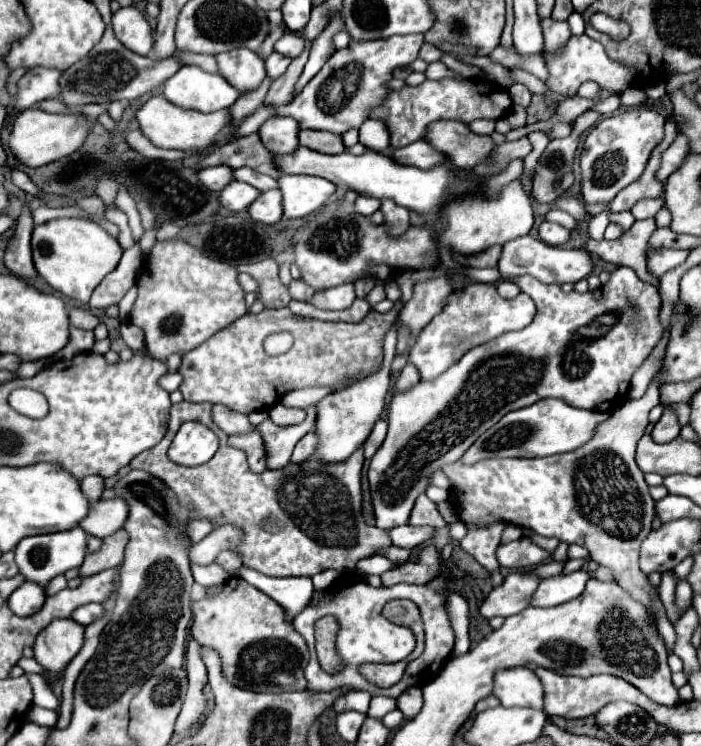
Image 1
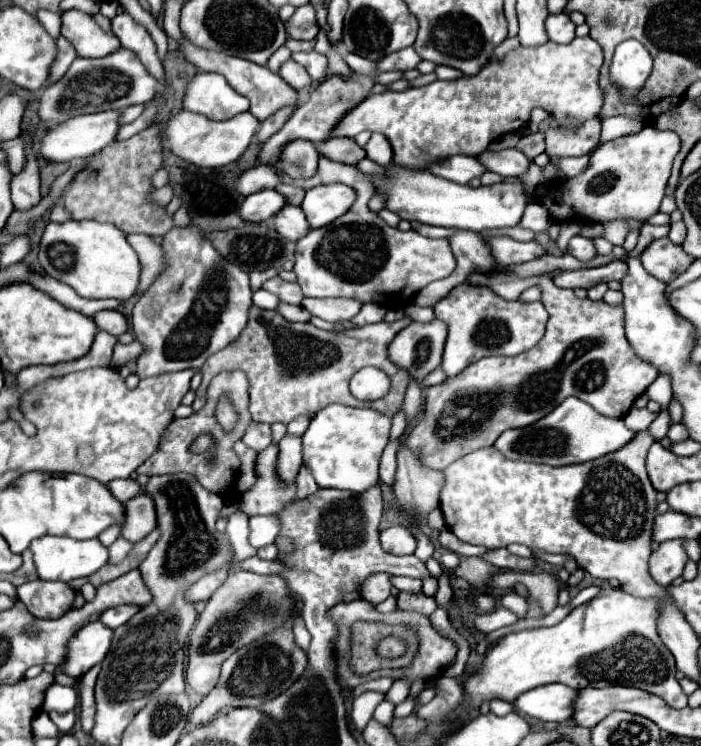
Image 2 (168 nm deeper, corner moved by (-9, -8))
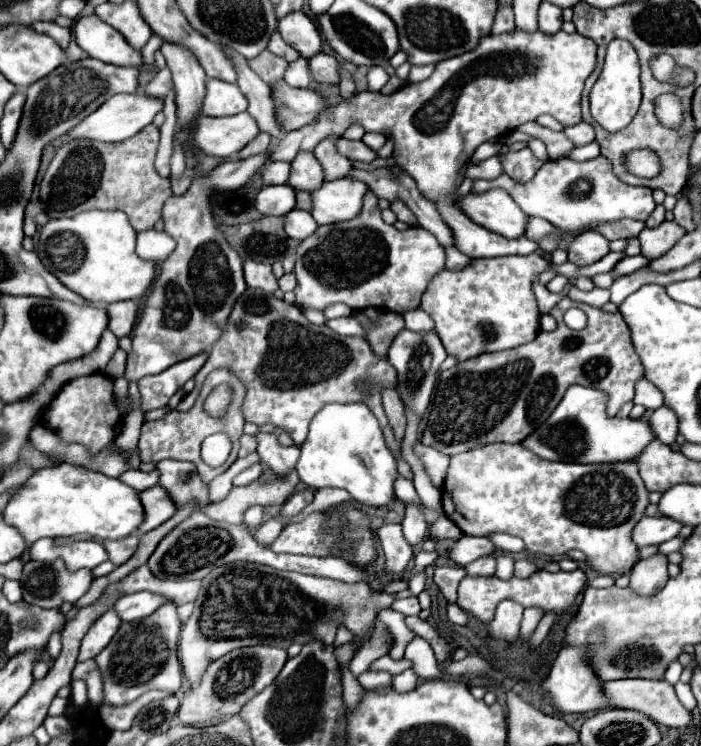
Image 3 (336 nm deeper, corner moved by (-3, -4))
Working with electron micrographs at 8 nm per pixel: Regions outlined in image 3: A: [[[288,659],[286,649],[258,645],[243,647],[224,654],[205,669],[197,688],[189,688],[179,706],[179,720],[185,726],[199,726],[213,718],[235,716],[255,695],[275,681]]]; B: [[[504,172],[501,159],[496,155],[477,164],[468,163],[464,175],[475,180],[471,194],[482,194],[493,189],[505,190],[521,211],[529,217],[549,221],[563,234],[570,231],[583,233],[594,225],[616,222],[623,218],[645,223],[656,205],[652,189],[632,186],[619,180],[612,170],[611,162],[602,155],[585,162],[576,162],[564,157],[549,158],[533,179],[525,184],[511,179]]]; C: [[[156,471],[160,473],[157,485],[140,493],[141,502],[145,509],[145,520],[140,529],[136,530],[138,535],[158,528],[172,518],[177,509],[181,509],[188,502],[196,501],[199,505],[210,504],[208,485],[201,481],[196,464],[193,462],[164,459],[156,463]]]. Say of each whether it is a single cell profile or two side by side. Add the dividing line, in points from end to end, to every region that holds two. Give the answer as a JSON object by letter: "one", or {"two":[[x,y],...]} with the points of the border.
{"A":"one","B":{"two":[[503,174],[493,179],[478,178],[475,180]]},"C":{"two":[[157,483],[172,498],[178,508]]}}

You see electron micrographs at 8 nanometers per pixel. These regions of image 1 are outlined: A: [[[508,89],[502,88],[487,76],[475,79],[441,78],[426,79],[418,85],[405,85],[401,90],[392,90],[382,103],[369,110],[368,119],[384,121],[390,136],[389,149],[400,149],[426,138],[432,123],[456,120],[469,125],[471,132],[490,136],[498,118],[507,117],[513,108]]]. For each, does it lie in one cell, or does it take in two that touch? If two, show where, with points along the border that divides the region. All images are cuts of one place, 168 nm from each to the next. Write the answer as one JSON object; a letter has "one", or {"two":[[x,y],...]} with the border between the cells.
{"A":{"two":[[495,121],[493,119],[478,118],[468,124]]}}

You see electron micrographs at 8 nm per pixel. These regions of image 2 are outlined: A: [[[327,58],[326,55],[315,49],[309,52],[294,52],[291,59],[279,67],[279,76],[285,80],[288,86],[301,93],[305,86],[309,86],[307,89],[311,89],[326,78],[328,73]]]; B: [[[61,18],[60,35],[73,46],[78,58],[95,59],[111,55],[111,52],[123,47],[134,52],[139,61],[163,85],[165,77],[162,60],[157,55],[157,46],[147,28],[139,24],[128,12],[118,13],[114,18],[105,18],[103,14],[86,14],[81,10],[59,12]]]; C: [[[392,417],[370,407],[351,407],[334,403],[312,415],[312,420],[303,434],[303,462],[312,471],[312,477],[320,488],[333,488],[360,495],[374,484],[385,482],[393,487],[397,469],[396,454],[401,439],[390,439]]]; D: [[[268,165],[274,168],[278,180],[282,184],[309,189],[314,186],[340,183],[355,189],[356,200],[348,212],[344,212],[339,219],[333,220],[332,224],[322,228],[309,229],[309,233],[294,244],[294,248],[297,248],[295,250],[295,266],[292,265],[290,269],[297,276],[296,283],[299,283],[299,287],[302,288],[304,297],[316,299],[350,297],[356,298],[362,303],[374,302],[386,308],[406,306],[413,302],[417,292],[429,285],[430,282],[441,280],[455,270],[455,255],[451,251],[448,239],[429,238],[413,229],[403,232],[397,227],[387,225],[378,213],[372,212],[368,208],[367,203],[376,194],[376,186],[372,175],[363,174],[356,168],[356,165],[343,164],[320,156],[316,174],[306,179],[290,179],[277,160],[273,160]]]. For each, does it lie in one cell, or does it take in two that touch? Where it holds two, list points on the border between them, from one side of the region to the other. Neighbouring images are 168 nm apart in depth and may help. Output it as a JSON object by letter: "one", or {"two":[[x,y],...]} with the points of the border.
{"A":{"two":[[291,59],[302,65],[313,85]]},"B":{"two":[[111,20],[111,31],[121,46]]},"C":{"two":[[389,438],[378,461],[377,473],[380,481]]},"D":"one"}

